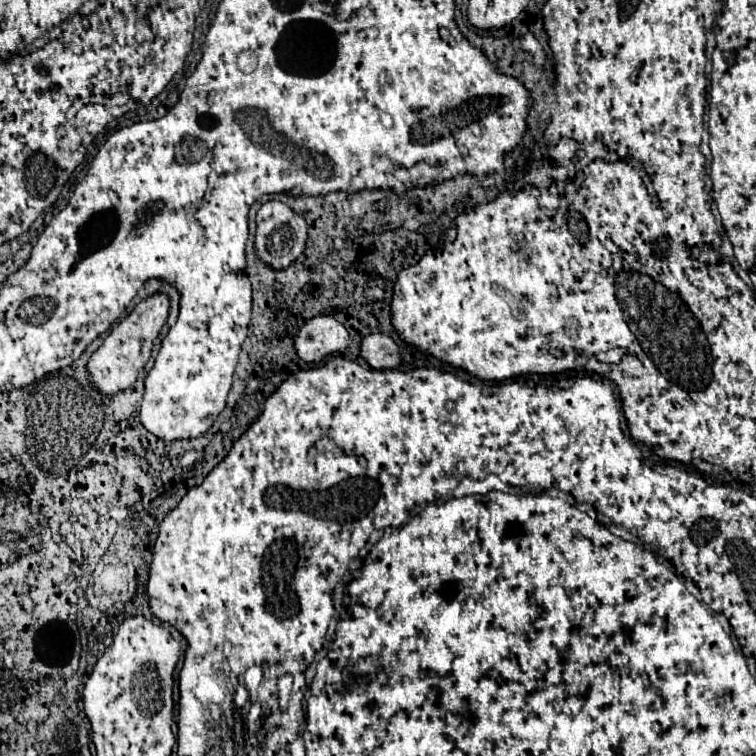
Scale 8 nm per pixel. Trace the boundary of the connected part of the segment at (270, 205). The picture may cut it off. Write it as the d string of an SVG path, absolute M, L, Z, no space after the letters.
M280 200L264 202L258 210L256 224L258 224L256 242L254 242L256 254L272 268L286 268L290 262L294 262L304 252L306 238L308 238L308 224L302 214L294 212L284 202L280 202Z

